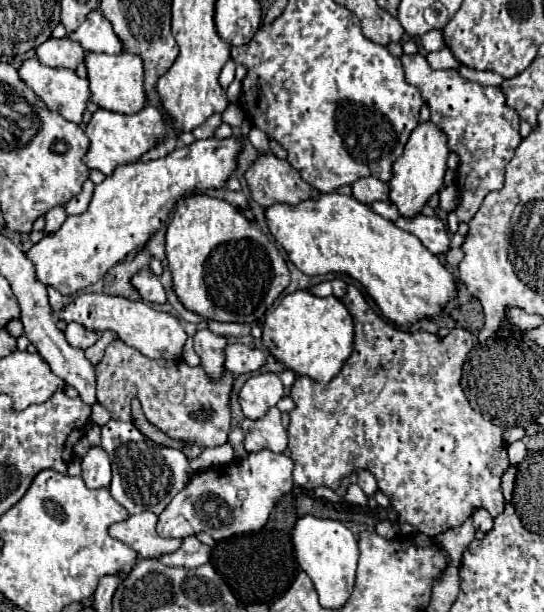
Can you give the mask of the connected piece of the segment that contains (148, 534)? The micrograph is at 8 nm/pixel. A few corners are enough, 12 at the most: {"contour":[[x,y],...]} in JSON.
{"contour":[[153,512],[111,524],[109,534],[143,558],[175,552],[181,540],[161,538]]}

